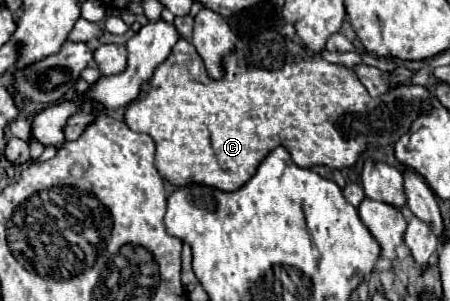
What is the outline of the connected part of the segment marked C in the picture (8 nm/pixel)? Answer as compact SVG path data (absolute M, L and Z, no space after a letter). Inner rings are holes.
M273 30L247 38L245 42L239 40L235 50L223 60L225 76L221 80L207 78L207 72L193 76L189 72L193 52L195 48L181 40L169 58L155 70L149 82L149 94L131 102L125 112L125 122L131 130L151 130L149 134L157 146L157 170L175 186L197 182L225 192L239 190L255 174L259 162L281 144L291 152L295 164L301 168L313 168L317 164L349 168L355 166L359 154L369 146L395 144L403 134L407 134L417 116L433 110L431 92L425 86L399 84L387 94L371 98L353 70L343 64L331 64L317 54L309 54L303 44ZM177 54L189 54L189 62L181 66Z

